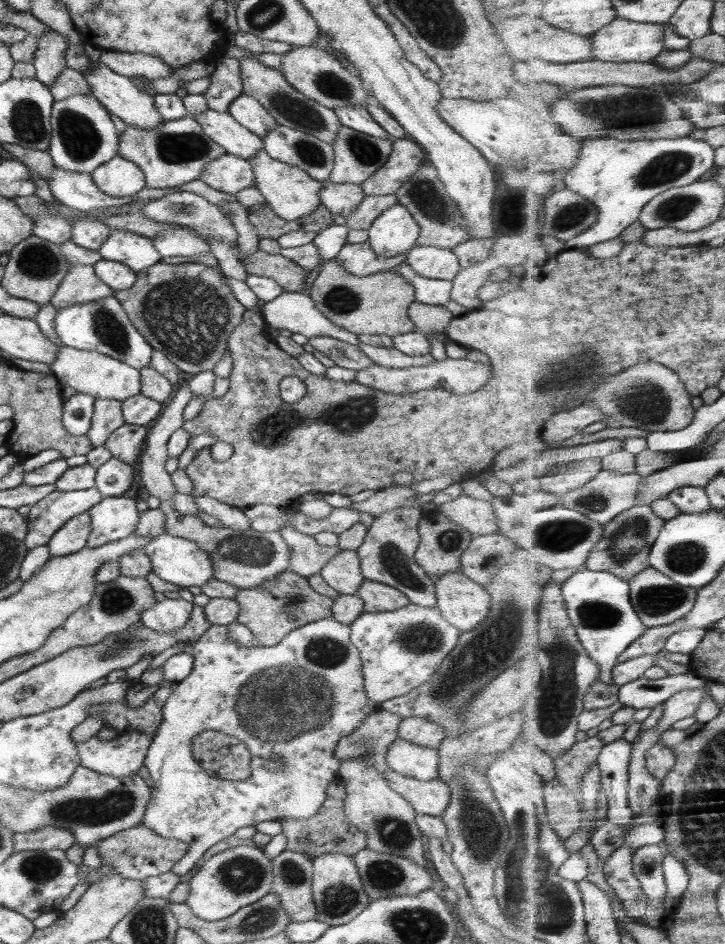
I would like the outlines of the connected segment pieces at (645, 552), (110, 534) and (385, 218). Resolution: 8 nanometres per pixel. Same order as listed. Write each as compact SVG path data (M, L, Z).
M636 505L633 509L623 512L604 526L604 538L597 544L595 551L588 558L588 569L593 571L608 571L616 573L626 580L636 578L651 567L651 550L659 539L667 521L663 516L658 515L652 505Z
M103 497L98 504L88 509L91 529L90 535L88 535L87 547L98 548L132 535L136 530L136 525L138 525L138 517L140 517L137 501L130 497Z
M394 203L372 221L368 234L368 243L376 255L392 257L416 245L420 227L404 205Z

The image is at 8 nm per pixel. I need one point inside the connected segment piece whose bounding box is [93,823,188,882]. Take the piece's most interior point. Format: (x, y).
(137, 853)

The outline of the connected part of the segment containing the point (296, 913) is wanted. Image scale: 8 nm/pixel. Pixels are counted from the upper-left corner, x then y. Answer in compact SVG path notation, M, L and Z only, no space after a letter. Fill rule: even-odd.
M284 850L271 860L273 882L270 893L276 894L290 922L316 918L313 901L313 862L303 853Z

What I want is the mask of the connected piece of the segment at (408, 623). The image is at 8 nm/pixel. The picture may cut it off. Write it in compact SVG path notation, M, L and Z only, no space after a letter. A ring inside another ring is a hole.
M411 603L394 611L375 613L363 611L349 625L350 640L359 650L366 696L378 706L387 700L408 694L418 685L428 681L444 657L452 652L460 635L458 628L444 619L437 607L425 608Z

